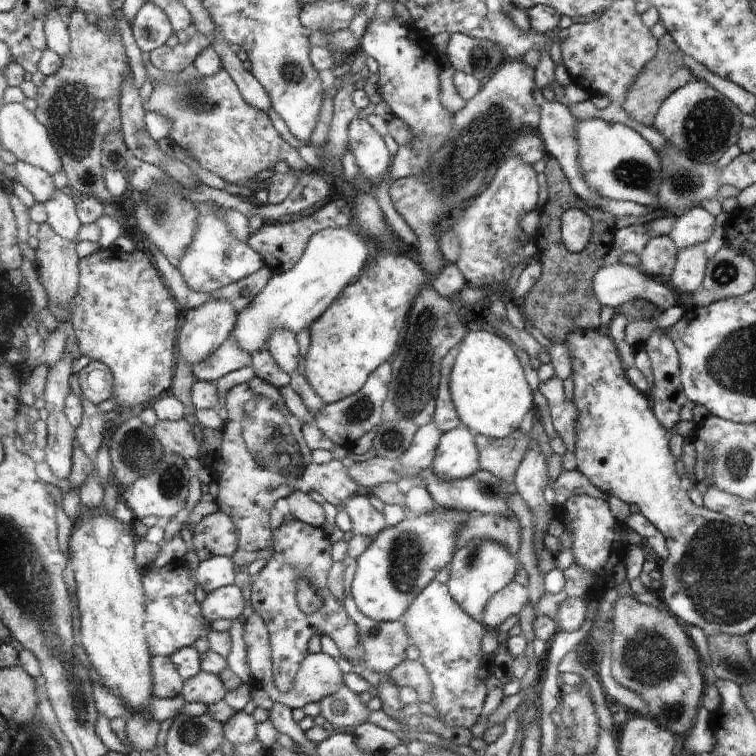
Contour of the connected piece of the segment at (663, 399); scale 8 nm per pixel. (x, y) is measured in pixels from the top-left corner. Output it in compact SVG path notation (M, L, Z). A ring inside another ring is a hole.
M658 329L658 332L654 330L652 336L645 342L644 347L648 352L648 358L651 360L654 375L654 384L652 384L650 392L652 393L655 415L670 430L682 419L681 412L684 404L688 401L686 392L683 390L682 364L679 362L679 351L676 350L675 343L669 338L668 331L664 329Z

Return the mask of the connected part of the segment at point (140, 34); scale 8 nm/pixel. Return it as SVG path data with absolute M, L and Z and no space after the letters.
M148 1L132 24L135 38L144 52L155 52L175 33L170 16L163 6Z

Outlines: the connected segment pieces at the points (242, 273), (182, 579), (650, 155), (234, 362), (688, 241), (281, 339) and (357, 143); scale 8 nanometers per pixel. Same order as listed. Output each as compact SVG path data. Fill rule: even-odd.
M212 202L196 204L199 207L199 229L196 230L195 240L179 268L190 288L212 292L219 287L238 282L264 266L262 256L229 230L222 207Z
M176 559L164 568L148 568L144 571L143 580L147 590L147 633L150 639L152 656L172 657L178 650L194 645L200 636L206 634L209 648L226 658L231 653L231 634L219 632L204 618L202 603L196 600L199 581L196 572L185 560ZM206 624L210 624L209 628Z
M595 117L593 119L578 120L576 124L576 140L578 140L578 162L582 168L582 176L588 182L590 188L594 188L600 196L610 200L631 200L636 204L644 204L650 208L650 204L656 202L656 190L660 196L663 180L663 164L656 149L648 144L636 130L620 123L611 123Z
M231 336L201 364L194 366L196 378L202 381L214 382L230 372L234 372L244 367L252 366L250 354L246 354L240 349L235 337Z
M700 207L688 209L678 214L674 230L669 237L679 250L706 242L714 232L715 217Z
M276 329L266 344L278 367L288 375L294 374L300 359L299 343L295 335L289 329Z
M353 119L347 129L347 142L359 174L373 186L382 183L390 174L390 155L386 140L366 119Z

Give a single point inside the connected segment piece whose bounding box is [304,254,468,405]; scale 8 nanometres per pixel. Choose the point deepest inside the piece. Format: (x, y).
(361, 330)

